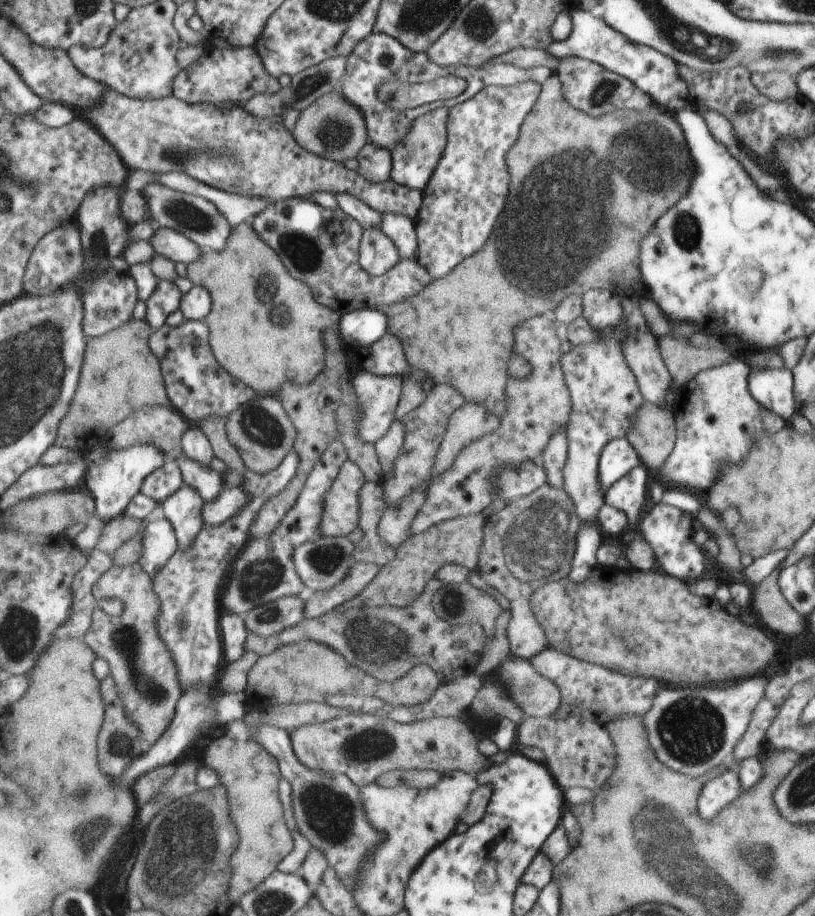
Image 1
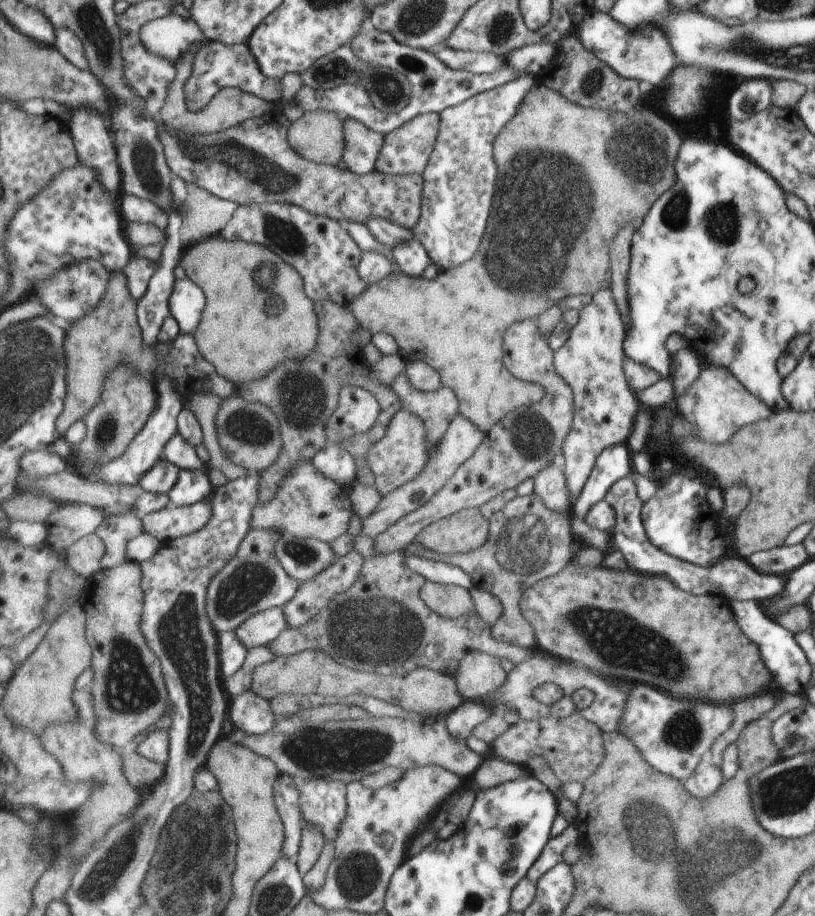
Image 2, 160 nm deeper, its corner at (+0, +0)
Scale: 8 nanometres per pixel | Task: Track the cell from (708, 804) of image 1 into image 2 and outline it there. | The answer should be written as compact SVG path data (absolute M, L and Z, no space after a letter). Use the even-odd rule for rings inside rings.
M701 758L693 774L682 784L691 796L703 798L719 790L723 784L723 778L719 767L713 766L709 759Z

